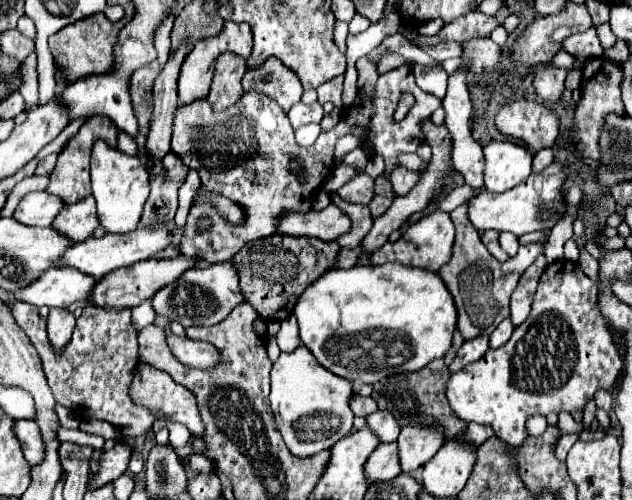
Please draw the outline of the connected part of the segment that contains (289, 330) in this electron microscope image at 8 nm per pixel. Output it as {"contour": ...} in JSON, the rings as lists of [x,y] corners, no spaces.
{"contour":[[[289,315],[281,323],[281,329],[277,333],[277,345],[285,353],[289,353],[289,351],[293,351],[293,349],[297,349],[301,345],[301,339],[299,339],[299,333],[297,333],[297,319],[295,319],[295,315]]]}

